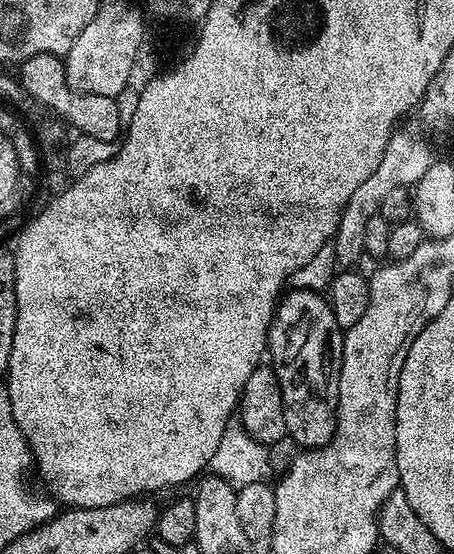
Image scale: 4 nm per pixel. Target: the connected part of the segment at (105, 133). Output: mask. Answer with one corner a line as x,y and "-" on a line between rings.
56,53
35,55
31,59
20,62
21,77
19,84
38,105
52,111
62,122
74,125
78,134
94,136
95,139
116,142
123,133
123,122
117,110
116,100
112,97
79,93
67,83
65,62

